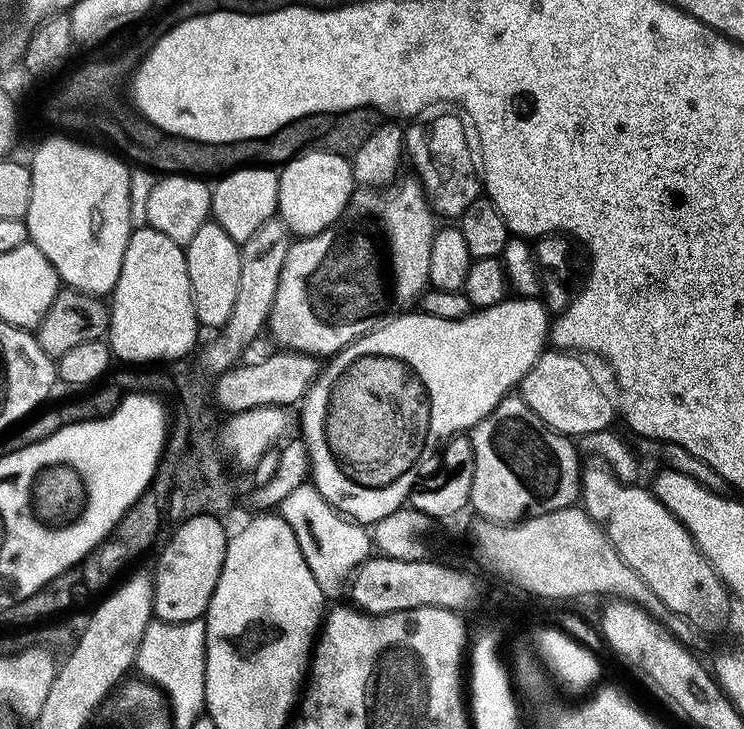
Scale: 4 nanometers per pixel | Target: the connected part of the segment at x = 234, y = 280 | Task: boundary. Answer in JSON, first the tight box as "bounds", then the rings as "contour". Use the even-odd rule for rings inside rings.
{"bounds":[184,218,242,329],"contour":[[[209,218],[184,248],[186,270],[190,274],[190,290],[194,298],[196,323],[202,327],[221,329],[230,318],[234,300],[238,293],[239,275],[242,273],[240,261],[241,245],[215,220]]]}

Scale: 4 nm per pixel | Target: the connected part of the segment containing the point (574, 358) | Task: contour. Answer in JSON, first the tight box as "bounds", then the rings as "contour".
{"bounds":[518,350,618,438],"contour":[[[545,350],[530,366],[518,385],[518,394],[556,432],[569,438],[579,438],[586,434],[602,432],[613,427],[612,419],[617,419],[618,412],[614,400],[600,389],[592,372],[583,364],[579,355],[568,350]]]}

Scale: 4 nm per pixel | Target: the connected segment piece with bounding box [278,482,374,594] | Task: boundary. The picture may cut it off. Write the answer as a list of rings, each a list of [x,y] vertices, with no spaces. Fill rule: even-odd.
[[[311,482],[300,484],[296,490],[287,494],[278,507],[278,515],[286,521],[290,530],[294,530],[294,538],[298,538],[298,550],[302,550],[302,558],[306,558],[306,566],[310,566],[310,574],[314,574],[318,586],[325,594],[332,594],[340,587],[343,589],[356,568],[367,560],[373,551],[374,545],[369,529],[355,520],[348,519],[347,516],[340,515],[334,506],[330,506],[330,502],[326,502],[326,498],[322,498],[322,494],[318,494]]]

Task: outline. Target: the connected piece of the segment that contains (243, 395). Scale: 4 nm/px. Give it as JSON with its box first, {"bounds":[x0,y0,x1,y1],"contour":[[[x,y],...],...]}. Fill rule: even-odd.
{"bounds":[214,350,317,414],"contour":[[[280,350],[277,353],[277,356],[268,356],[265,360],[258,361],[257,364],[244,362],[217,375],[214,380],[215,407],[217,404],[224,414],[235,414],[258,406],[275,408],[299,405],[304,399],[305,392],[316,378],[317,361],[313,357],[291,350]]]}

